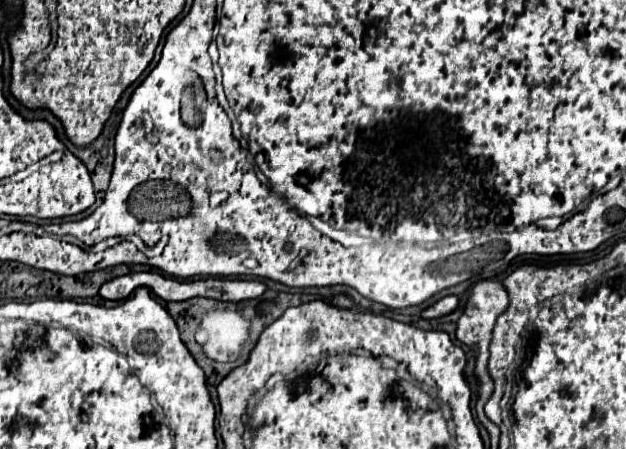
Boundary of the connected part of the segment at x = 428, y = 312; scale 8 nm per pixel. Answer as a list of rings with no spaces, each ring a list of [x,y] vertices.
[[[444,296],[442,300],[438,300],[436,304],[428,306],[424,312],[422,312],[422,318],[440,318],[440,316],[446,316],[450,312],[454,312],[458,308],[458,296]]]

